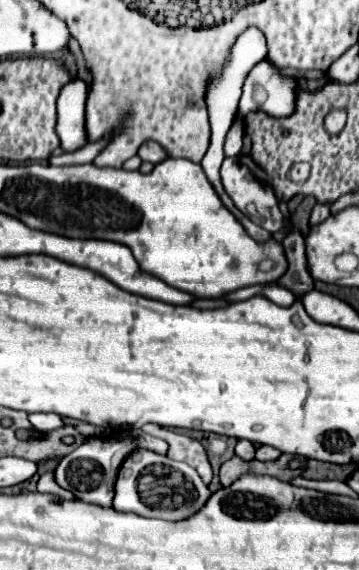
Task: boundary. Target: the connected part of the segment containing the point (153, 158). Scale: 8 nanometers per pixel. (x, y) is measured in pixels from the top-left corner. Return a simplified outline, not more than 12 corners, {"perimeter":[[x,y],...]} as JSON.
{"perimeter":[[148,141],[138,149],[142,161],[160,163],[168,155],[160,143]]}

